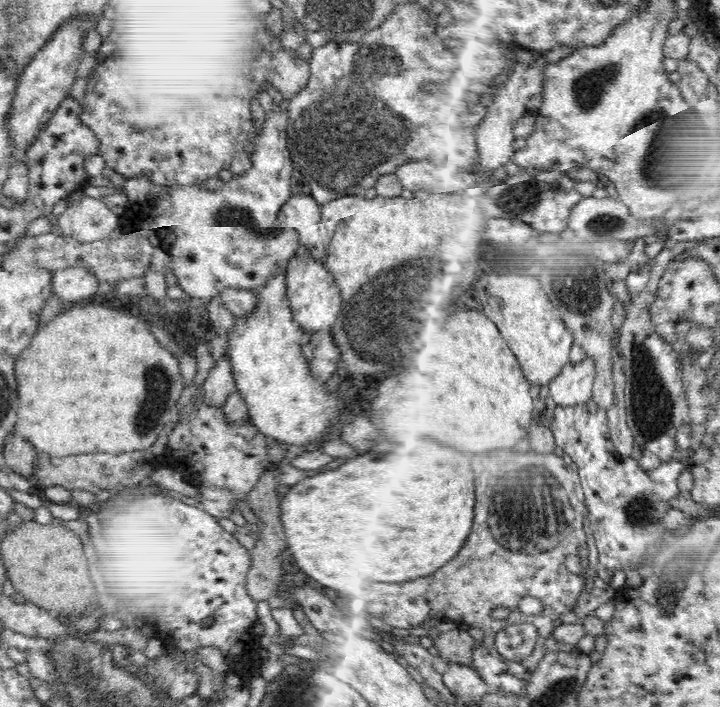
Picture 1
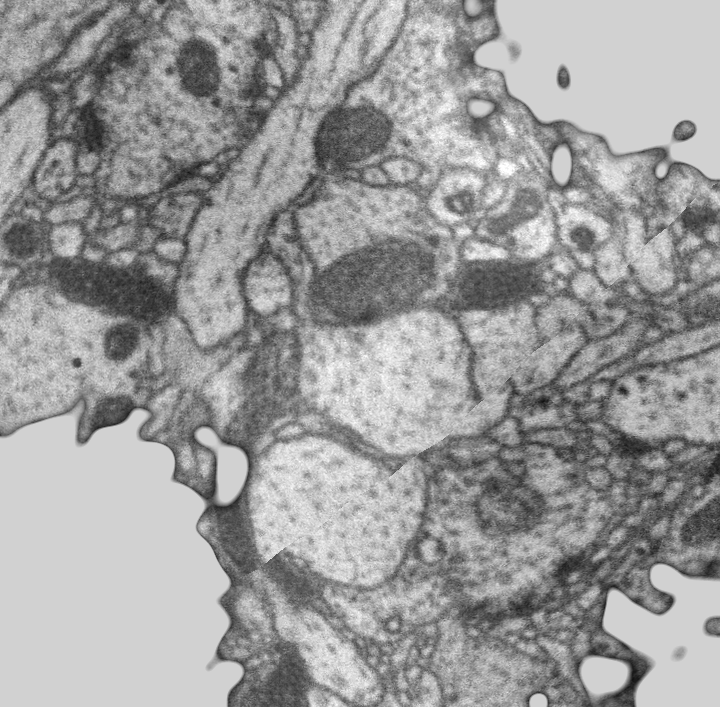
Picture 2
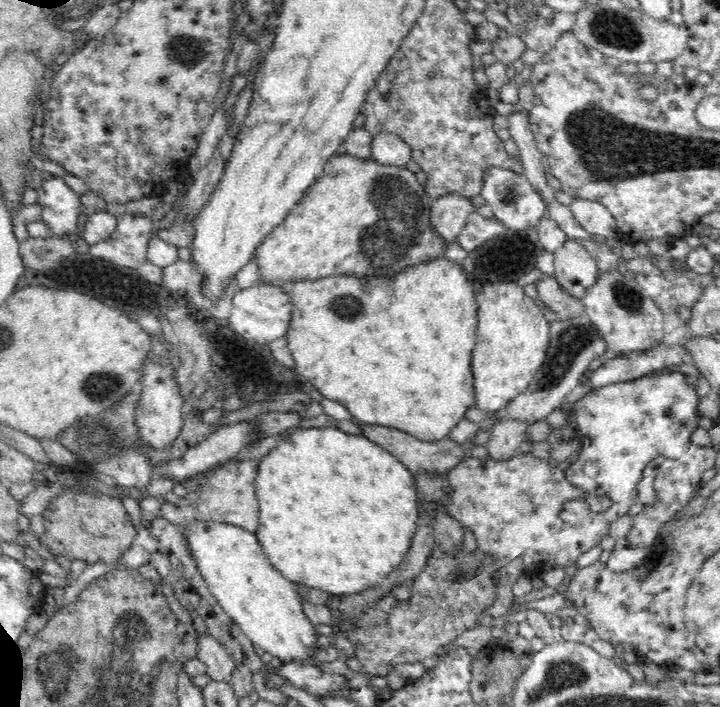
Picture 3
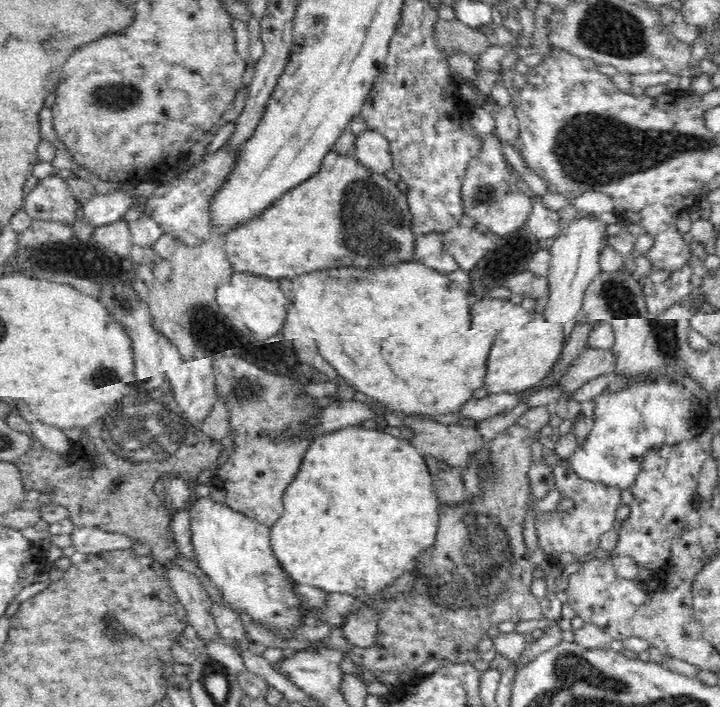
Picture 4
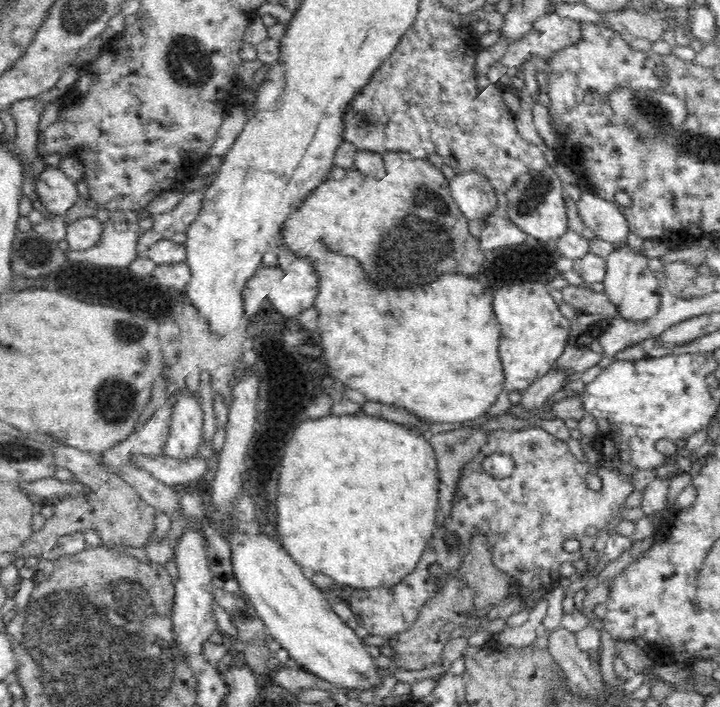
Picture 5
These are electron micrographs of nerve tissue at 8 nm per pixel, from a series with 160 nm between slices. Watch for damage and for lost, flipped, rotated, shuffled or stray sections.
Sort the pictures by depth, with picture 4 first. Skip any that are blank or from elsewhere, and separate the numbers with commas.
4, 3, 5, 2, 1

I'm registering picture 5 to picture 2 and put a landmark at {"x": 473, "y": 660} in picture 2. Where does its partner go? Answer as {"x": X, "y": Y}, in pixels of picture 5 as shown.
{"x": 500, "y": 658}

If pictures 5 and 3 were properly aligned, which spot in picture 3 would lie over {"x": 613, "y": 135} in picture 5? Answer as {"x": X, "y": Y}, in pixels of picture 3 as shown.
{"x": 598, "y": 144}

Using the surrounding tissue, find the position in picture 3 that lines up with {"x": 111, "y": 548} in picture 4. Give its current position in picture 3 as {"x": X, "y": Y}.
{"x": 107, "y": 567}

